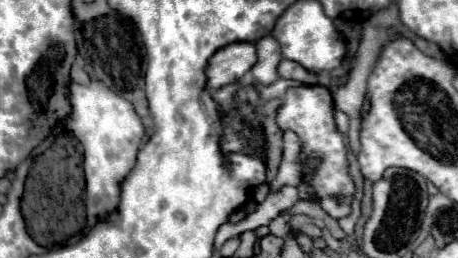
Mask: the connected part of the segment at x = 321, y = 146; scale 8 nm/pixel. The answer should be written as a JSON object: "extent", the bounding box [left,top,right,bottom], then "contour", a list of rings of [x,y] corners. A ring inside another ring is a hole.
{"extent":[277,85,355,219],"contour":[[[303,85],[303,87],[297,87],[297,89],[289,89],[287,97],[283,101],[283,107],[277,111],[277,123],[279,123],[279,127],[283,131],[291,129],[301,137],[301,141],[303,141],[301,161],[307,155],[321,157],[319,171],[311,179],[311,183],[313,183],[313,187],[317,191],[321,207],[335,219],[341,219],[341,217],[349,215],[349,211],[351,211],[349,201],[351,201],[351,195],[353,195],[355,187],[353,187],[351,177],[347,175],[347,149],[345,149],[343,135],[337,133],[335,123],[333,123],[333,97],[331,97],[331,91],[327,87],[323,87],[323,85],[313,85],[313,87]],[[337,195],[343,197],[343,203],[337,203],[337,199],[335,199]]]}

